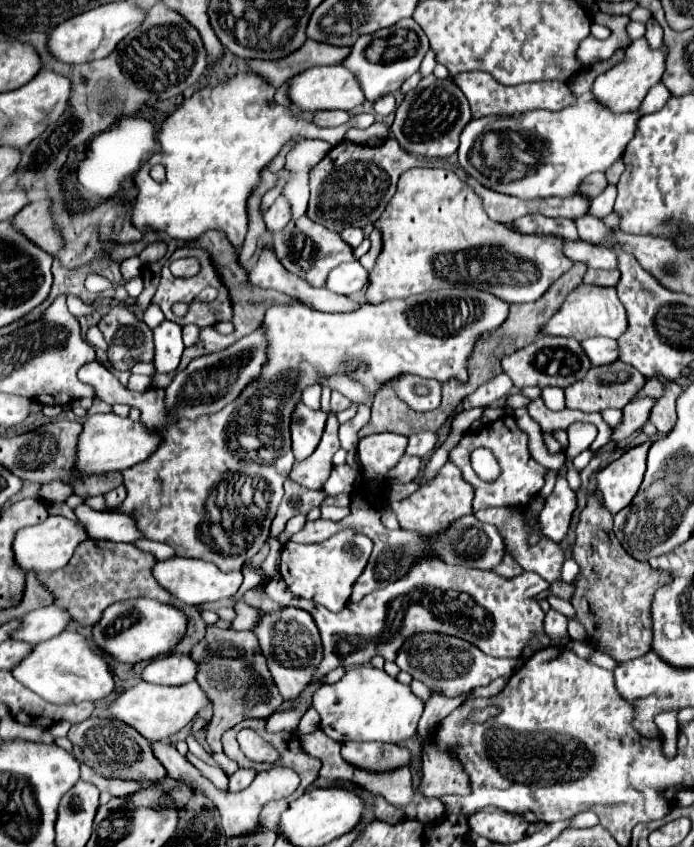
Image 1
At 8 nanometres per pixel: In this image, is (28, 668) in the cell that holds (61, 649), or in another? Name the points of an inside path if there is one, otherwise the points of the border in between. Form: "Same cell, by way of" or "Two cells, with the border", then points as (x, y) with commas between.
Same cell, by way of (45, 664)

